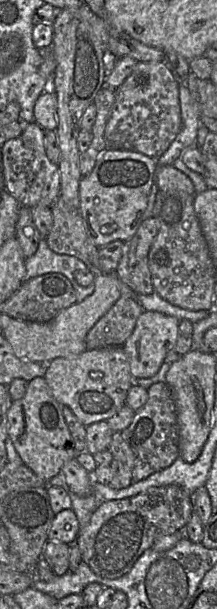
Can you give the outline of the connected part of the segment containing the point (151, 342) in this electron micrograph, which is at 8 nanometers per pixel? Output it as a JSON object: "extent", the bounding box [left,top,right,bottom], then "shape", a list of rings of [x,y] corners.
{"extent":[122,310,179,378],"shape":[[[144,310],[140,314],[133,333],[122,345],[129,358],[130,372],[133,377],[150,378],[159,371],[167,353],[176,344],[179,321],[176,317],[156,311]]]}

